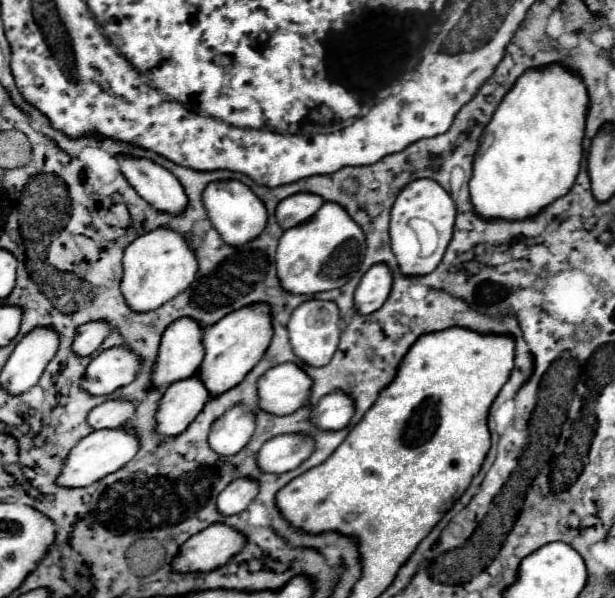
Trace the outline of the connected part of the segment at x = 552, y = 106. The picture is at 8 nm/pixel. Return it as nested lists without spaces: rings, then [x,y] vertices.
[[[551,64],[547,68],[527,70],[505,94],[491,122],[483,130],[481,142],[489,140],[491,144],[473,162],[473,174],[469,180],[473,214],[481,220],[529,220],[551,202],[565,196],[579,174],[587,104],[589,96],[585,84],[565,66]]]

